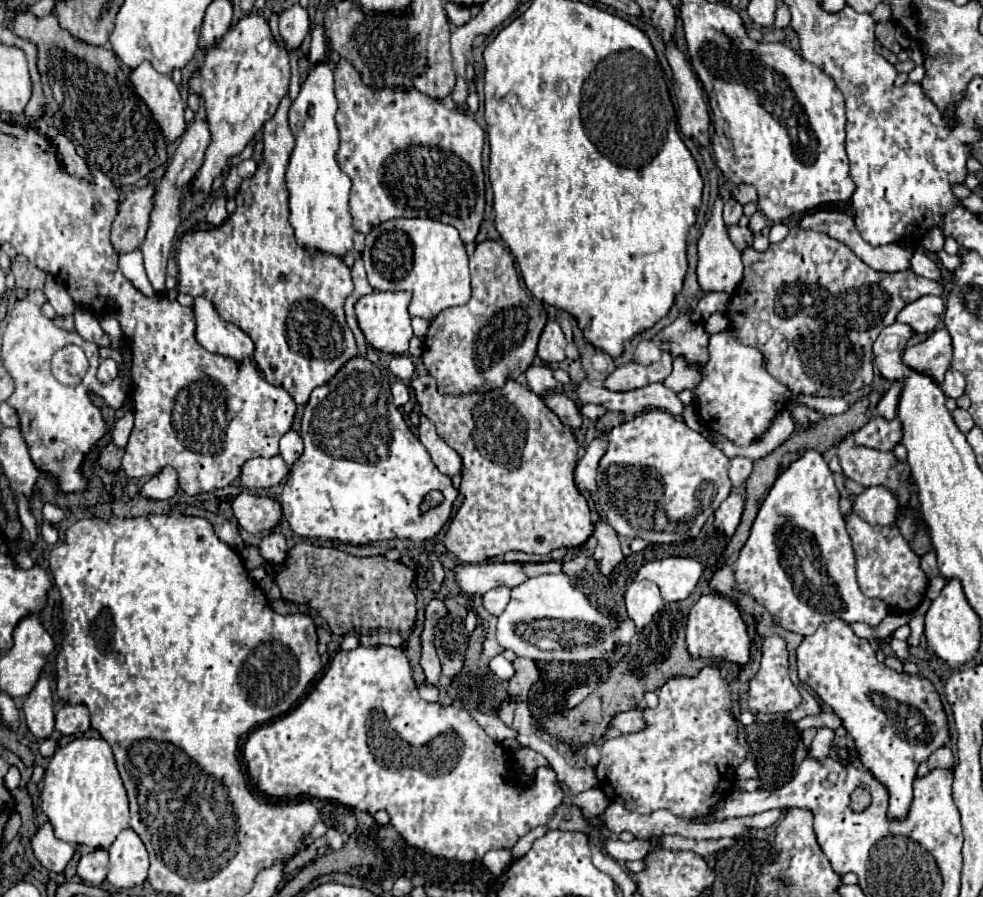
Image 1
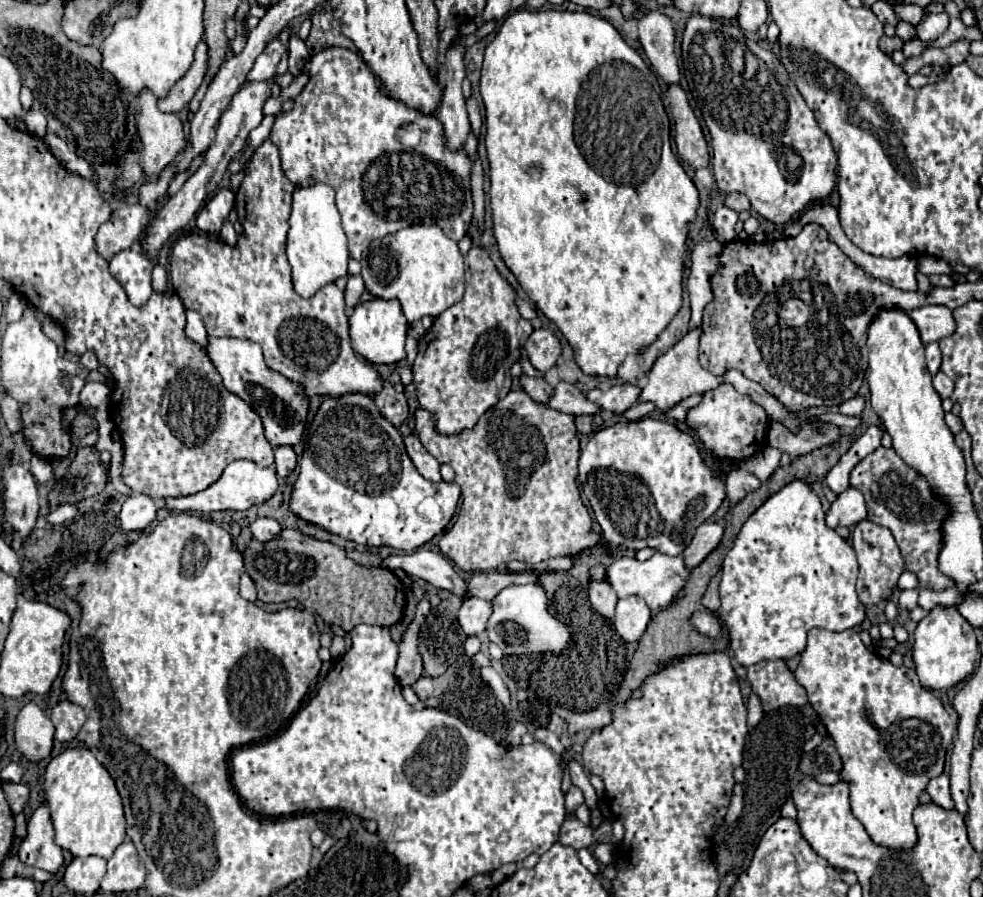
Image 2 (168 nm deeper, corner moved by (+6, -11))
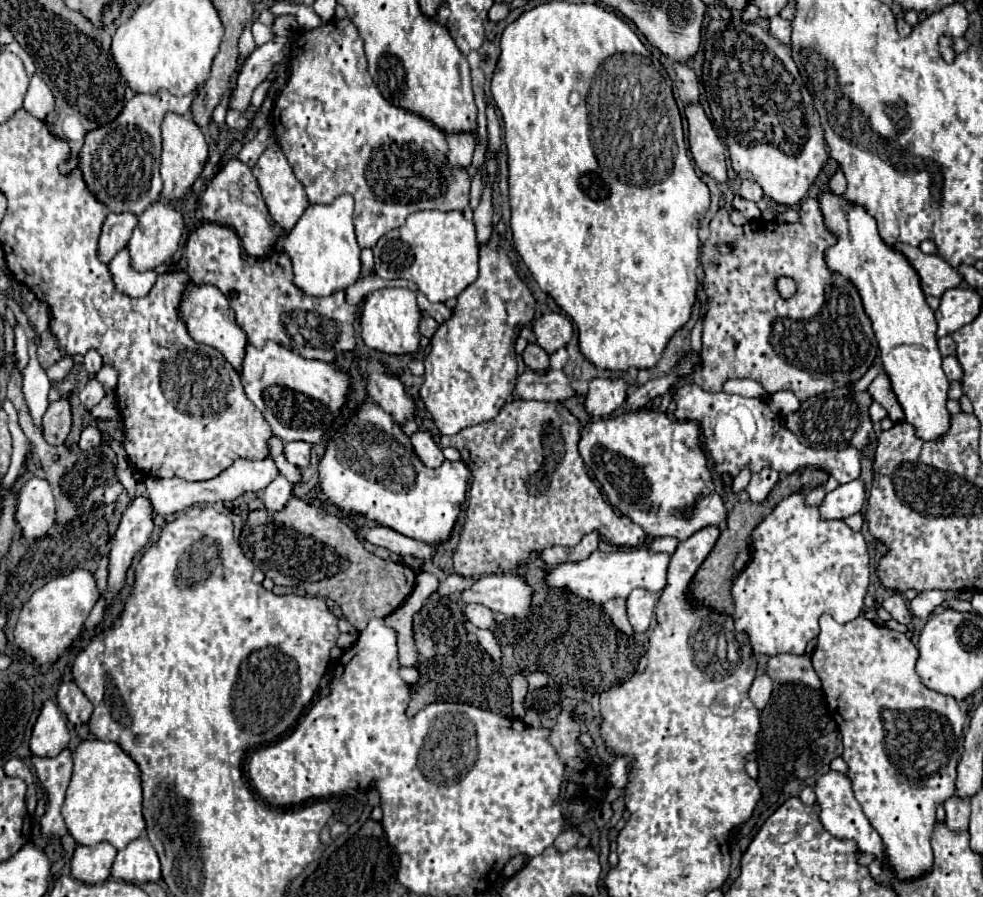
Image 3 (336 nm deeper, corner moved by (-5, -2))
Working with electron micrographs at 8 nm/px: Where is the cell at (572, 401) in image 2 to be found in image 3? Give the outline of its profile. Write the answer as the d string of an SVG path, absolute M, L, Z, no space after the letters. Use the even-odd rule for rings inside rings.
M525 370L517 378L515 386L515 398L523 400L555 400L563 402L575 392L571 390L571 380L565 376L565 372L559 370L547 370L543 374Z

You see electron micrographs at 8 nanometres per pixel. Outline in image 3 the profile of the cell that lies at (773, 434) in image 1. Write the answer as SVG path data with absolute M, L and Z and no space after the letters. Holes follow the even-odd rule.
M849 384L843 388L835 388L831 392L823 392L817 396L807 398L801 402L797 412L791 412L785 416L785 426L803 442L803 446L809 448L847 448L851 446L853 434L863 428L863 448L873 444L873 422L869 418L869 406L871 406L871 394L855 392Z

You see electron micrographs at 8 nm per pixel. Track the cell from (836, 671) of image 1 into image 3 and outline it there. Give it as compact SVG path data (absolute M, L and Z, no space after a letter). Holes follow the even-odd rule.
M825 614L819 624L821 634L813 652L813 668L823 682L829 710L843 738L843 760L849 766L847 776L853 784L855 798L883 840L889 870L899 880L921 878L929 874L933 866L931 834L935 828L935 808L955 792L959 762L955 748L965 724L965 714L955 698L933 692L921 684L915 672L919 652L905 634L877 626L863 616L839 624Z

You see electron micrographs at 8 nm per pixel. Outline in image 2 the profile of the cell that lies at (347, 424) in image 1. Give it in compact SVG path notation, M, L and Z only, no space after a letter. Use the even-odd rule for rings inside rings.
M348 393L326 397L308 427L300 457L300 473L290 495L290 513L358 545L414 551L446 529L456 511L458 499L460 487L456 483L434 483L416 471L406 453L402 435L380 415L370 395Z

